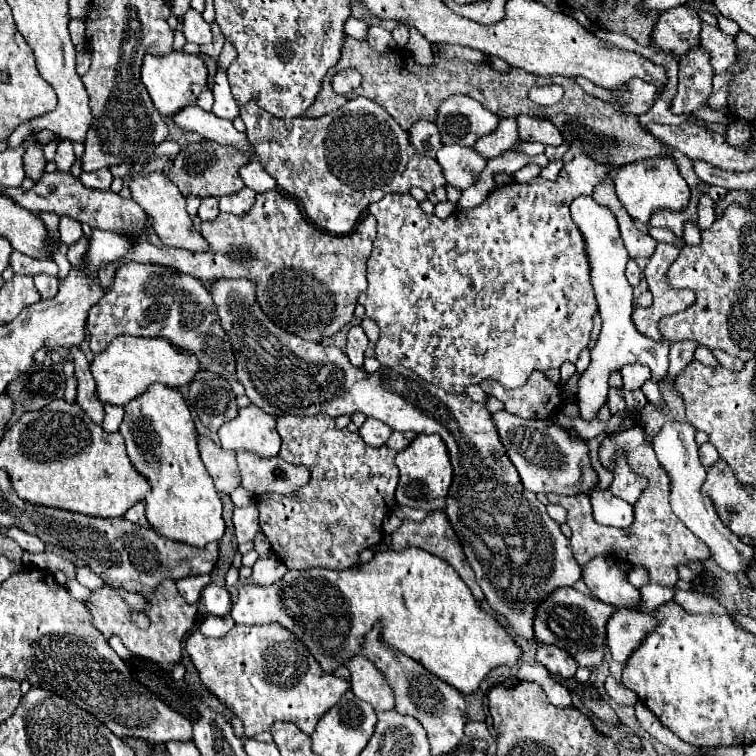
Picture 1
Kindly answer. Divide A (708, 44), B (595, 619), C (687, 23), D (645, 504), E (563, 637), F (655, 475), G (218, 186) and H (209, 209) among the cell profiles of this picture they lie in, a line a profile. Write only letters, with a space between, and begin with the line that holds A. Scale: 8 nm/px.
A
B E
C
D F
G
H

